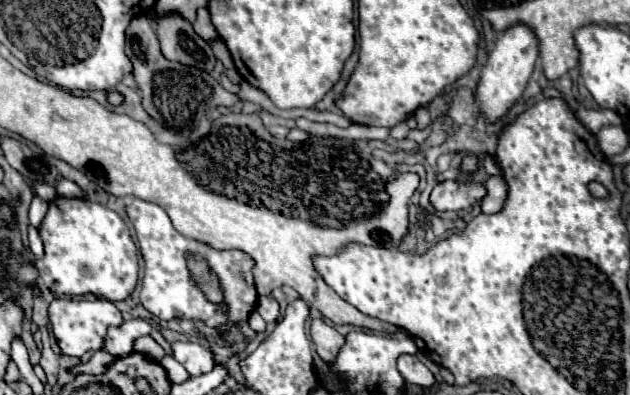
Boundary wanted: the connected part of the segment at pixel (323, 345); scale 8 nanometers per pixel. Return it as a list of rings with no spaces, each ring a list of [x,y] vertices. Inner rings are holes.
[[[323,320],[311,322],[311,340],[315,344],[319,358],[325,364],[335,364],[337,354],[345,344],[345,338],[333,326],[327,326]]]

